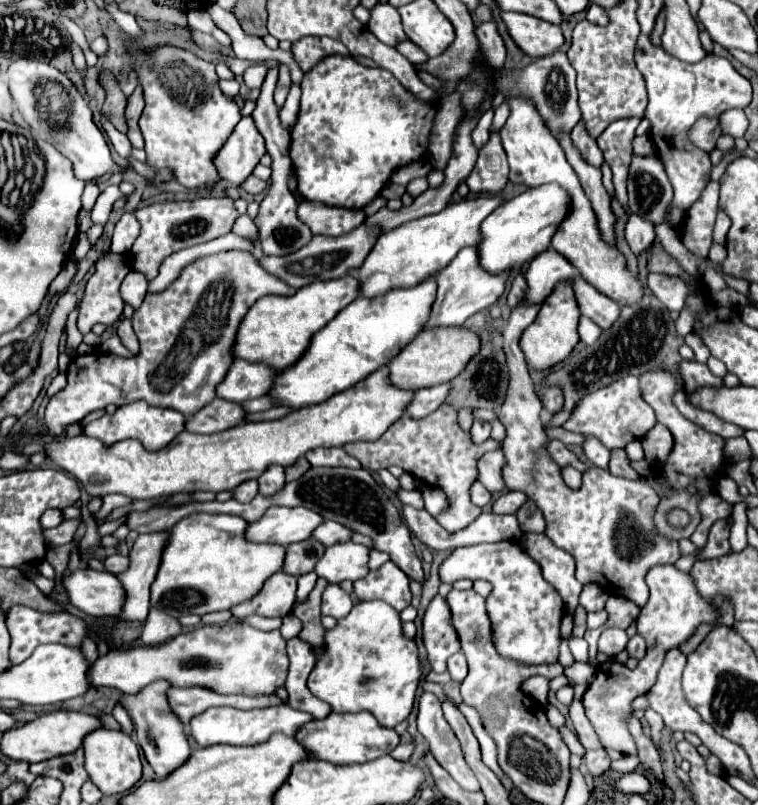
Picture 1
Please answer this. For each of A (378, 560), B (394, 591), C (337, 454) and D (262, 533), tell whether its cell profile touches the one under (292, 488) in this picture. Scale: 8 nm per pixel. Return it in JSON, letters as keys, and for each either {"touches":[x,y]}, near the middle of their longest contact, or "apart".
{"A":{"touches":[382,551]},"B":{"touches":[401,569]},"C":{"touches":[336,466]},"D":{"touches":[290,506]}}

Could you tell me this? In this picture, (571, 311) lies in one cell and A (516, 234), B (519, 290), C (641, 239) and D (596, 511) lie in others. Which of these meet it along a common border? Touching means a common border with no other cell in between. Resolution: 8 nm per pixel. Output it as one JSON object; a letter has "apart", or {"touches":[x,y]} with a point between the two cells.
{"A":"apart","B":"apart","C":"apart","D":{"touches":[523,332]}}

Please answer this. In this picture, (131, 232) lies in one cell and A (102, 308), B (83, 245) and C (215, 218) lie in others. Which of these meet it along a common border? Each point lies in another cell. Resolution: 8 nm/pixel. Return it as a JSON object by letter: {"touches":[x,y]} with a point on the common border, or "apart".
{"A":{"touches":[117,253]},"B":"apart","C":{"touches":[137,234]}}

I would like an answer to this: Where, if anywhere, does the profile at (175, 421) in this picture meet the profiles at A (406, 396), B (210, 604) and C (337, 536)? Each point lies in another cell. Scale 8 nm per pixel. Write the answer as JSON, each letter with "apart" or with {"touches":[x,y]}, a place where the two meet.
{"A":{"touches":[133,439]},"B":"apart","C":"apart"}

